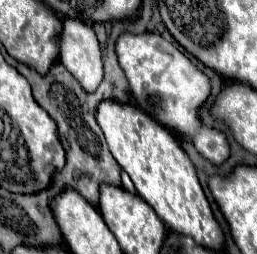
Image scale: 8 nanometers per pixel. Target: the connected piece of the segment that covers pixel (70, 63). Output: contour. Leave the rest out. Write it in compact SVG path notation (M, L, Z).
M64 19L60 37L60 63L88 93L102 83L102 51L90 25L82 23L80 19Z

